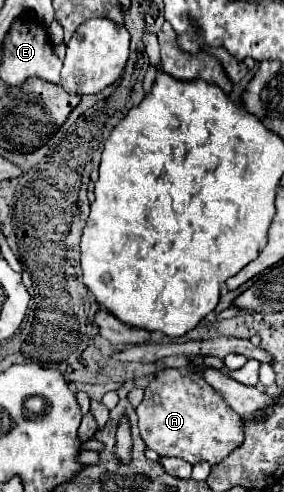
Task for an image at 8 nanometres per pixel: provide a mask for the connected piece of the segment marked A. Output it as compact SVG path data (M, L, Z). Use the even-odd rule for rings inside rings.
M161 369L145 387L145 397L137 407L139 431L149 449L161 457L179 457L189 463L221 463L235 447L243 443L243 419L223 403L221 395L205 379L187 369Z

